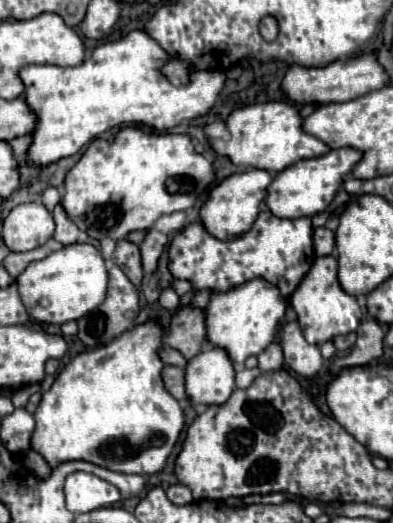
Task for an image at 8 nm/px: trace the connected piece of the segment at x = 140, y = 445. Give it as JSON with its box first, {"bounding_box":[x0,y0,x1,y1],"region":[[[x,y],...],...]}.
{"bounding_box":[32,318,186,476],"region":[[[152,318],[152,320],[144,322],[144,324],[134,326],[132,330],[126,330],[124,334],[120,334],[120,338],[114,338],[114,340],[112,340],[110,344],[106,344],[106,346],[100,346],[100,348],[94,348],[94,350],[88,350],[88,352],[78,354],[68,366],[64,366],[64,370],[62,370],[62,372],[58,374],[58,378],[54,380],[52,388],[42,394],[42,402],[40,402],[38,410],[34,412],[36,430],[34,430],[34,434],[32,434],[32,450],[40,452],[40,454],[46,458],[46,462],[48,462],[50,466],[56,466],[56,464],[66,462],[66,460],[86,460],[86,462],[98,464],[98,466],[102,466],[102,468],[108,468],[108,470],[114,470],[114,472],[124,472],[124,474],[142,474],[142,476],[146,476],[146,474],[156,474],[156,472],[160,472],[160,470],[166,466],[166,460],[168,460],[168,456],[172,454],[172,450],[174,450],[174,446],[176,446],[176,442],[178,442],[178,438],[180,438],[180,432],[182,432],[182,428],[184,428],[184,422],[186,422],[184,410],[180,408],[178,400],[166,390],[164,380],[162,380],[164,362],[162,362],[162,358],[160,358],[160,350],[164,348],[164,342],[162,342],[164,334],[166,334],[166,328],[160,324],[158,318]]]}

